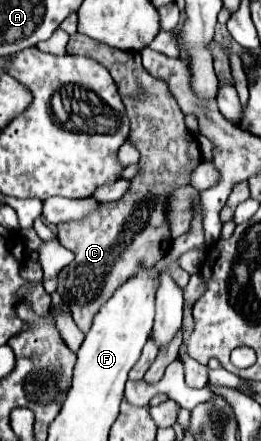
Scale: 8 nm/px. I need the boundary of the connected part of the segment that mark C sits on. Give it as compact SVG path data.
M72 35L68 41L68 53L70 55L86 55L90 59L96 59L102 63L110 75L114 77L120 97L126 105L128 117L130 117L130 143L138 147L140 151L140 175L132 181L130 191L114 203L104 203L100 211L88 215L82 221L68 221L58 225L58 241L74 253L74 261L64 267L58 273L58 287L56 291L60 293L62 301L68 303L72 317L82 333L86 333L92 327L92 319L98 313L98 309L112 297L112 293L118 289L120 283L124 283L130 275L134 275L140 267L154 267L170 249L170 231L168 231L168 221L166 221L166 201L168 195L182 185L188 185L190 173L202 163L202 153L196 143L196 137L186 129L184 125L184 113L178 107L174 95L170 95L170 89L166 87L166 81L154 79L148 75L148 71L142 67L140 53L138 51L118 51L116 47L106 47L86 35Z

